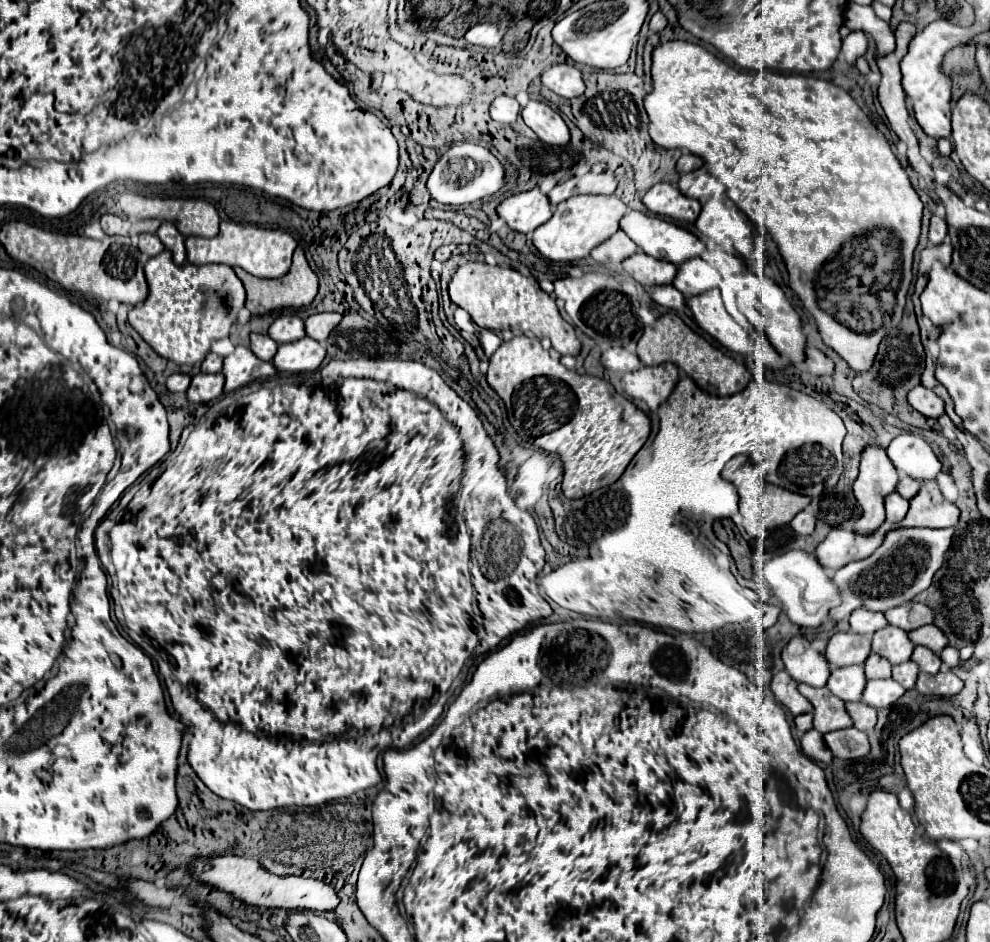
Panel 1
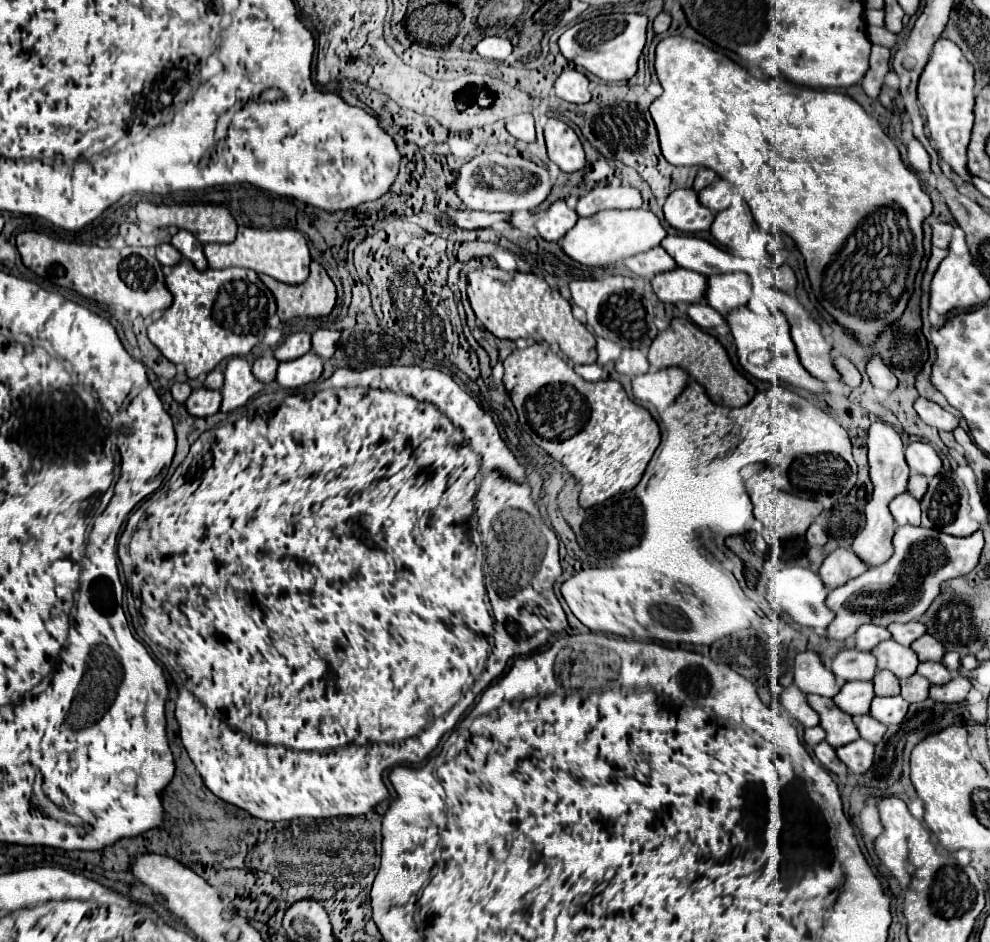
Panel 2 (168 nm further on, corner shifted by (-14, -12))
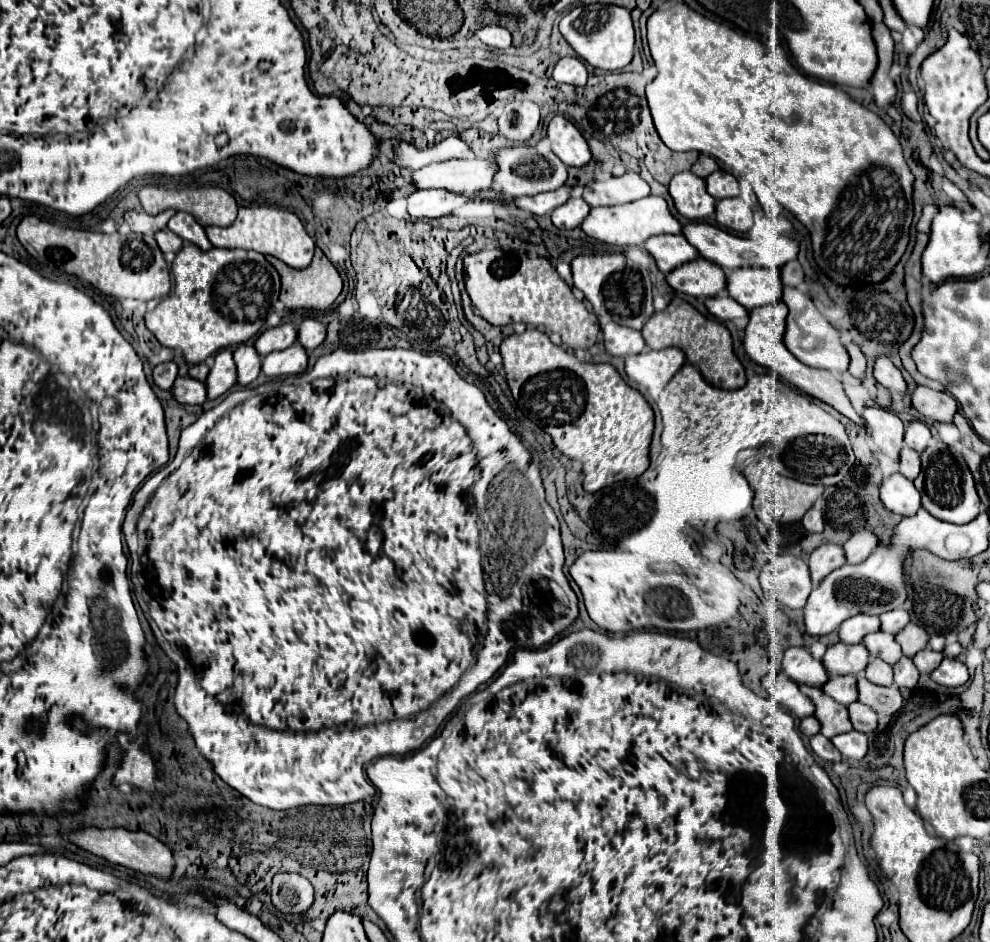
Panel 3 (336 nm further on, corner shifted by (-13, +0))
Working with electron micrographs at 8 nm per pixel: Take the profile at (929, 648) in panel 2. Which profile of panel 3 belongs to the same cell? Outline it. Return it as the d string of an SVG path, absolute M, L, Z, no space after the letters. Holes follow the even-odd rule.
M909 622L895 638L897 638L899 646L903 648L903 654L909 656L909 658L915 656L915 652L923 650L927 646L927 642L929 642L927 630L923 626L915 624L915 622Z

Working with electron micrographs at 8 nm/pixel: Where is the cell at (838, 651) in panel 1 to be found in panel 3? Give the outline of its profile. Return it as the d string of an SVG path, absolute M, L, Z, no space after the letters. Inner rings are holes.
M837 642L827 648L827 652L823 656L823 664L825 664L829 676L859 674L869 664L869 652L863 644Z

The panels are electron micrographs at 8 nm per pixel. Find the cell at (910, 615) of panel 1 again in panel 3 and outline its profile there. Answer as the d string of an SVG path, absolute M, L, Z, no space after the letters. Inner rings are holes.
M903 608L891 610L891 612L887 612L887 614L879 616L879 618L881 618L881 628L883 628L885 632L891 632L891 634L901 632L901 630L911 622L909 612L907 612L907 610L903 610Z

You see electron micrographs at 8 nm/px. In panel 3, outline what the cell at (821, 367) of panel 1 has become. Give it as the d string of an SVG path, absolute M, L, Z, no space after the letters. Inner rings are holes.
M845 344L845 348L847 348L847 352L849 352L849 358L851 358L851 364L849 364L849 372L853 374L853 376L857 376L857 378L861 378L863 376L863 372L865 372L865 356L861 354L861 350L855 346L855 344Z

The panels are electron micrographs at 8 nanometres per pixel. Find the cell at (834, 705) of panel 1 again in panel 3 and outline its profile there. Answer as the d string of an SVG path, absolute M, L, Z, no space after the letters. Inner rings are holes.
M801 684L799 688L815 704L815 718L821 722L821 734L823 736L833 738L835 734L845 734L845 732L853 730L847 706L835 702L821 688L807 686L807 684Z

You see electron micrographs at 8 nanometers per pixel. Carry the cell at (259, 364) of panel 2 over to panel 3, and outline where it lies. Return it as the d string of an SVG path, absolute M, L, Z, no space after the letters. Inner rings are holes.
M241 344L235 352L235 364L237 364L237 376L239 376L239 384L247 386L251 384L259 374L261 374L261 356L255 352L255 348L251 344Z

